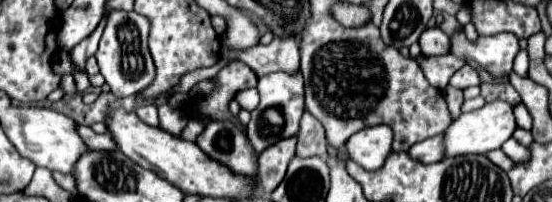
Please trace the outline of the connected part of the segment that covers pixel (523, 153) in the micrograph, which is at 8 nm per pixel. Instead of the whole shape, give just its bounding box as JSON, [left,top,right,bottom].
[501,138,527,162]

